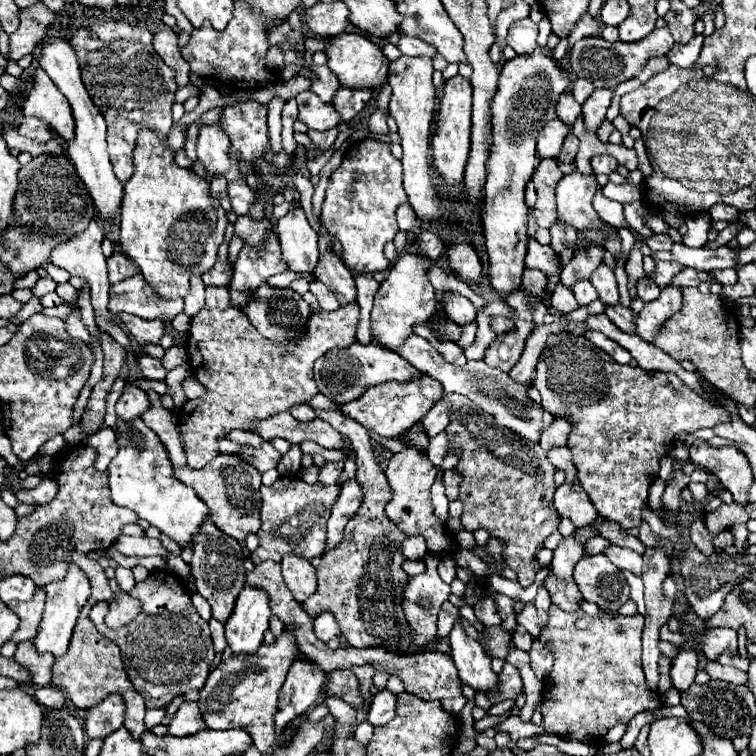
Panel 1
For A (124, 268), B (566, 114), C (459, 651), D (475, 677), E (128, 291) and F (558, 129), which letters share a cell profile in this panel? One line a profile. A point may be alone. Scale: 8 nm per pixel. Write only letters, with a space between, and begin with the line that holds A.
A
B
C D
E
F

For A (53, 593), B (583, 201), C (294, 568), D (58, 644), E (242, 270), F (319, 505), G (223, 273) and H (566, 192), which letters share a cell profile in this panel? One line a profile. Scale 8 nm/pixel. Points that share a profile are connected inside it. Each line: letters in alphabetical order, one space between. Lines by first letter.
A D
B H
C
E
F
G

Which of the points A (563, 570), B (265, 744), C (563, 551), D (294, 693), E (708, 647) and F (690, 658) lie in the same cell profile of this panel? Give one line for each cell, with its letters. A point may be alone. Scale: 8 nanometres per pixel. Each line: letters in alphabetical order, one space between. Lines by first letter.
A C
B
D
E
F

